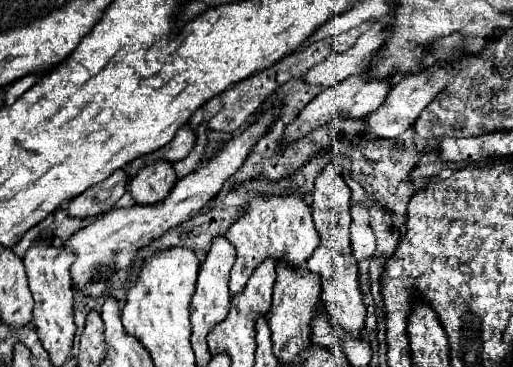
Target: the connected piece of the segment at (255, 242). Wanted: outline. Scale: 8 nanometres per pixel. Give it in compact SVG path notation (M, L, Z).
M300 195L288 197L256 197L252 199L248 211L228 229L226 239L236 249L236 263L230 273L230 297L236 297L244 291L246 281L254 273L254 269L266 261L286 261L294 269L300 269L314 253L320 243L320 237L312 223L312 211L306 205L306 199Z

